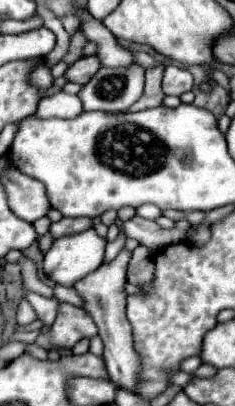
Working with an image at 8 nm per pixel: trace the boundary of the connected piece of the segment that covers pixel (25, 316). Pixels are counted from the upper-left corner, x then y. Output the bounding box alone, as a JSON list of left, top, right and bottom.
[17,300,37,326]

